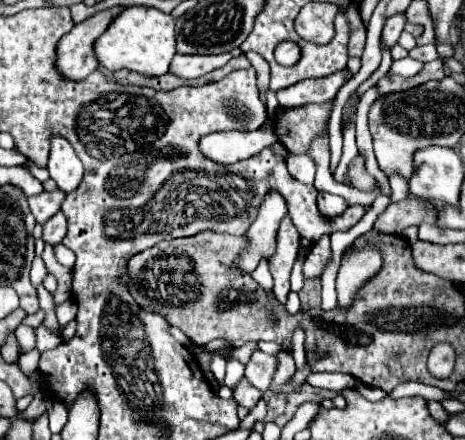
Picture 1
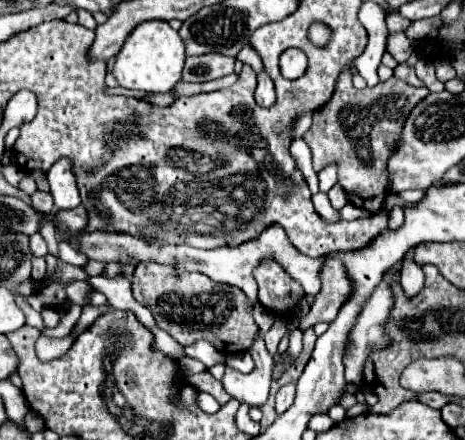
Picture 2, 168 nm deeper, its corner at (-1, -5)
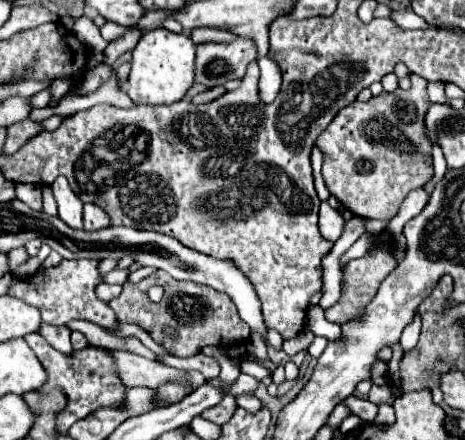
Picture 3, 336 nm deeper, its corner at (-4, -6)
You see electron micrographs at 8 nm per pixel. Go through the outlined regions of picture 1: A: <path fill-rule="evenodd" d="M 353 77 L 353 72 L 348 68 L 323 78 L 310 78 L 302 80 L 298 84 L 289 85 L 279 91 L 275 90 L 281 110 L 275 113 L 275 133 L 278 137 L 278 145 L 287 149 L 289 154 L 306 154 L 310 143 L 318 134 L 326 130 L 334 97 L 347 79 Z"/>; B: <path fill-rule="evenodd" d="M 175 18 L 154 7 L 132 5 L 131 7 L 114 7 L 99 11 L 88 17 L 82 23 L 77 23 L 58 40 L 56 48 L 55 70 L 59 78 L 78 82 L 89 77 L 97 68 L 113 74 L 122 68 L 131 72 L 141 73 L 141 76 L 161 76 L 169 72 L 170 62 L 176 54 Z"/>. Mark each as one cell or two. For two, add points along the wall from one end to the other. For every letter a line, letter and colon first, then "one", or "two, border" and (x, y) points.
A: two, border (330, 103), (309, 102), (299, 106), (282, 107)
B: two, border (123, 7), (93, 41), (92, 50), (99, 67)

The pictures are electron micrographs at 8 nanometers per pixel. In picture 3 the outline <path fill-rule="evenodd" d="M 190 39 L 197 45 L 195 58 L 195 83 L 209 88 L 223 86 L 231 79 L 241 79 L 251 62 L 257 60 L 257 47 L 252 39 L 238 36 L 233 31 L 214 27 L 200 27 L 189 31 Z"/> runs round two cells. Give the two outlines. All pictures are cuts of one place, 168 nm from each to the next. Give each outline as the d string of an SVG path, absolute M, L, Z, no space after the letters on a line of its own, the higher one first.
M200 27L189 31L190 39L195 45L201 43L230 43L238 38L237 33L214 27Z
M242 36L230 43L201 43L195 58L195 83L209 88L223 86L231 79L241 79L251 62L257 60L252 39Z

